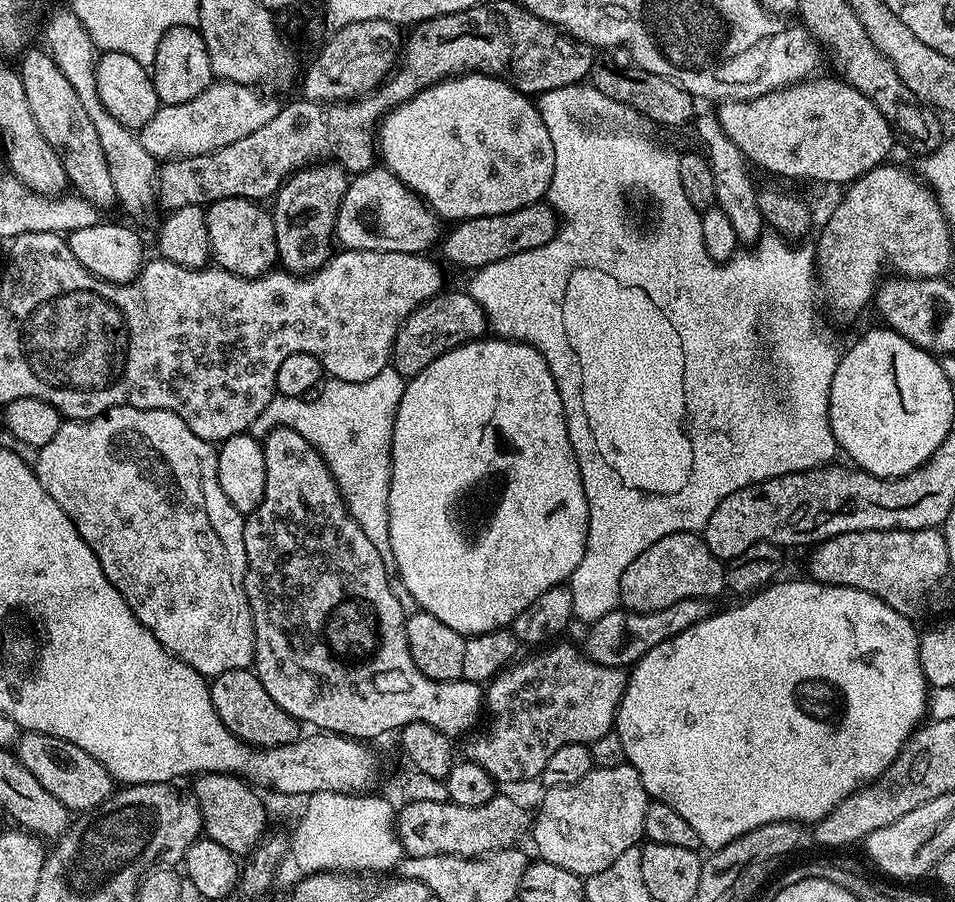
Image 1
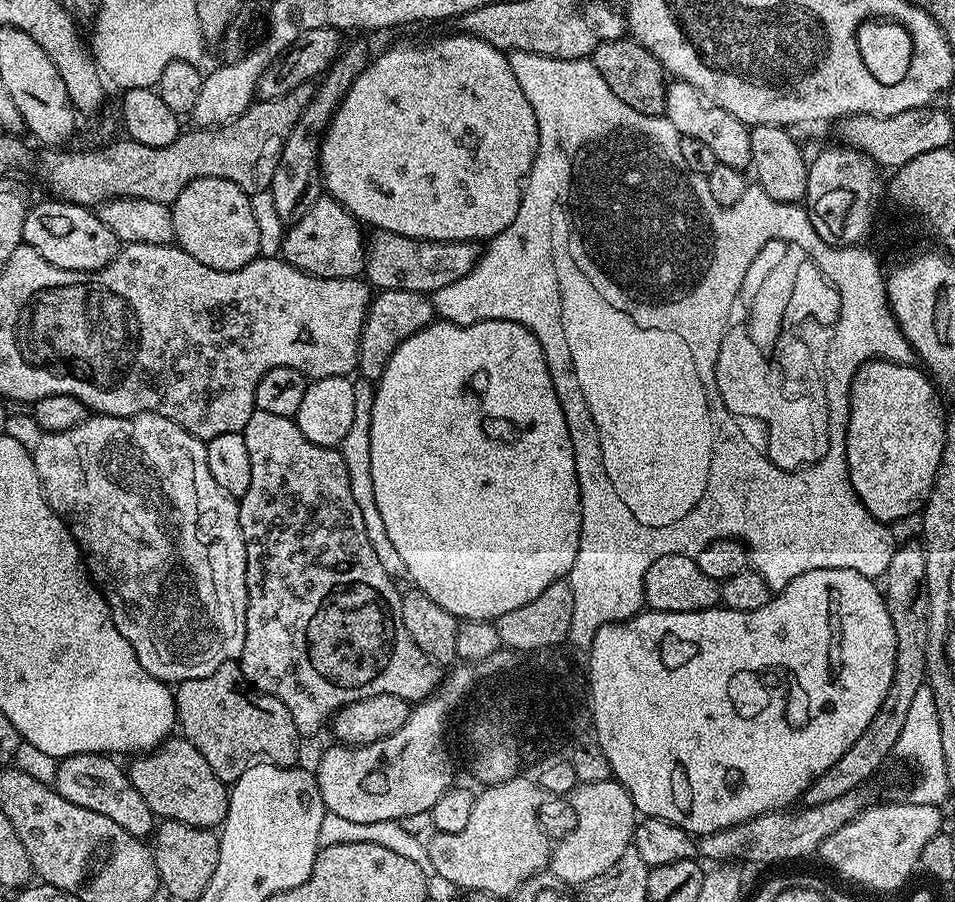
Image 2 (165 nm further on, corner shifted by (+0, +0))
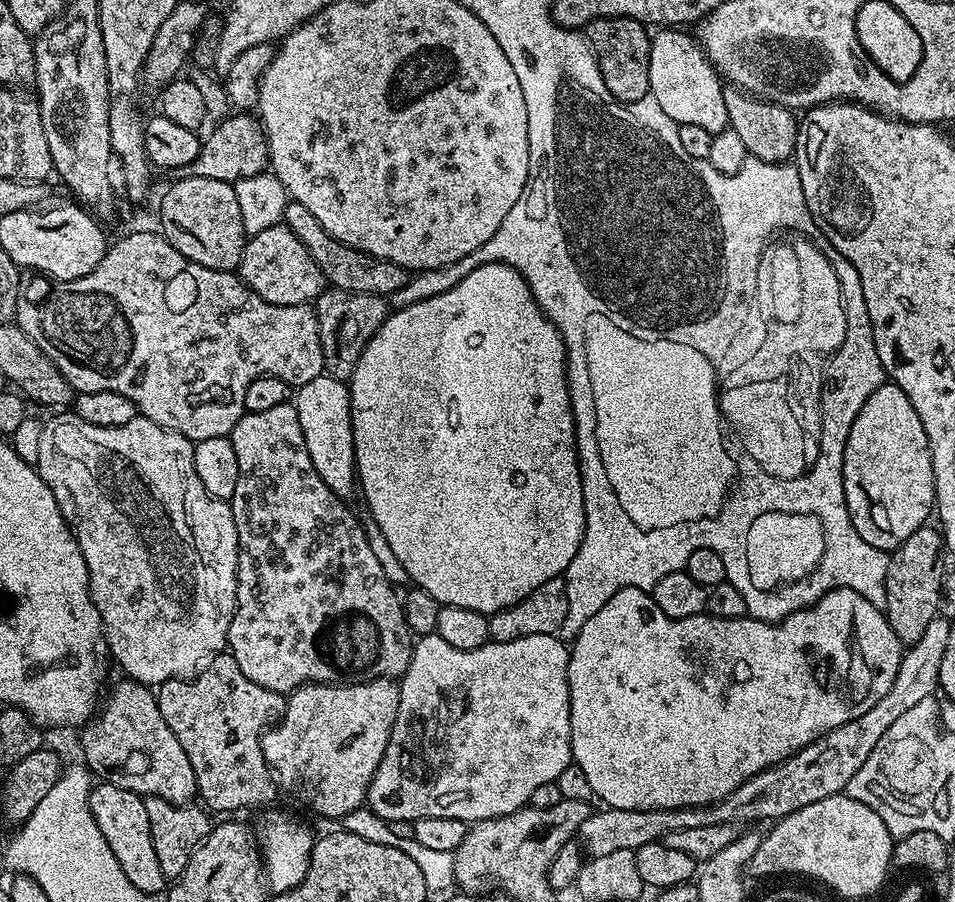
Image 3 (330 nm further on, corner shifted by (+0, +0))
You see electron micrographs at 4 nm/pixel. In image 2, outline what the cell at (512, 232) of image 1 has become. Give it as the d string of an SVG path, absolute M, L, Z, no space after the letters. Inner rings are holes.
M376 230L366 240L363 275L376 290L410 290L431 294L465 277L479 260L479 253L480 248L475 241L415 240L402 234Z

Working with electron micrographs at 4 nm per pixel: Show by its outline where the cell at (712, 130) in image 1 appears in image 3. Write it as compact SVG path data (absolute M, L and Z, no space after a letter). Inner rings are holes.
M668 26L651 37L650 46L650 95L670 114L675 124L702 126L713 134L729 127L724 101L725 85L716 67L708 60L703 48L687 31Z

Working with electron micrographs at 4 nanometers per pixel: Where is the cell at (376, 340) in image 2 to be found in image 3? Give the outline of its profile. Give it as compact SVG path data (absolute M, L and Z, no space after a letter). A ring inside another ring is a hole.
M328 286L314 301L314 311L320 327L325 373L338 380L351 381L365 346L390 315L389 301L375 294L358 294Z

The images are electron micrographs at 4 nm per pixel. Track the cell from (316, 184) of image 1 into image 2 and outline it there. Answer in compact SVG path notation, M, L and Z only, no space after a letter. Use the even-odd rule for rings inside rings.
M356 34L353 36L356 37L349 44L347 41L341 47L336 60L329 66L319 83L315 85L312 101L308 103L306 110L298 118L290 138L286 138L286 146L278 158L270 197L272 196L272 208L276 211L277 218L285 220L285 222L302 218L302 214L306 214L306 210L310 210L310 206L314 206L314 202L322 194L319 162L322 133L332 121L332 115L336 112L338 105L344 101L344 95L370 59L368 44L360 37L363 35Z

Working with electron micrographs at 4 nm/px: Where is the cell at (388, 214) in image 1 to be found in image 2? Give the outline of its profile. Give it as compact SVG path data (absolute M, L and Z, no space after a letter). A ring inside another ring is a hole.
M321 194L302 218L291 221L289 228L292 229L281 242L279 255L290 266L318 278L356 278L363 273L365 229L333 196Z

